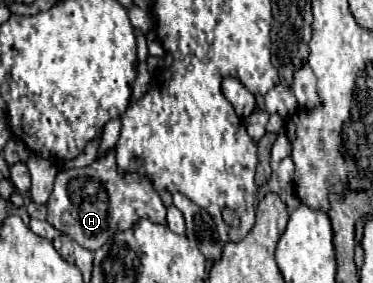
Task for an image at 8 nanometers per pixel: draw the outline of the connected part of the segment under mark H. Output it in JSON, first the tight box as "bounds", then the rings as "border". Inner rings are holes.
{"bounds":[47,151,167,251],"border":[[[107,151],[87,167],[59,171],[55,189],[47,201],[47,221],[89,251],[97,251],[109,237],[129,229],[141,217],[147,217],[153,223],[165,223],[165,211],[167,209],[149,177],[141,173],[121,175],[117,171],[115,151]]]}

